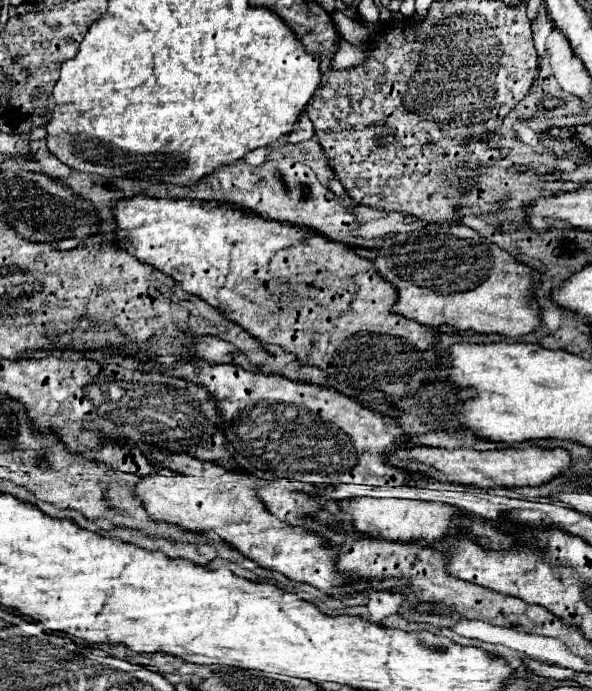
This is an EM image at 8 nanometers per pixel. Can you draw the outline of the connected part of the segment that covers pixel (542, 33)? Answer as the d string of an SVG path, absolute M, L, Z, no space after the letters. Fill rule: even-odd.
M542 3L542 5L540 5L540 17L532 23L532 39L534 39L536 51L538 51L538 59L542 59L544 53L546 53L546 39L548 39L552 27L554 27L554 25L552 25L548 13L546 13L544 3Z

